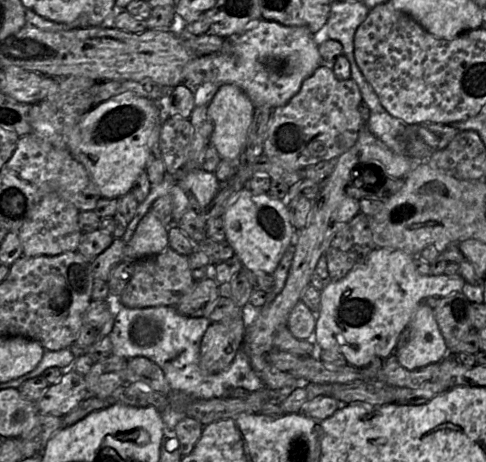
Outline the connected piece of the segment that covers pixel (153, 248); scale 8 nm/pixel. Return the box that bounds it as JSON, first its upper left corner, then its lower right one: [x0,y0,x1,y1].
[129,210,168,259]

